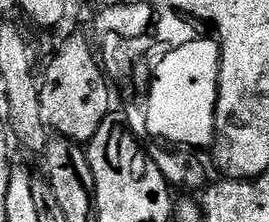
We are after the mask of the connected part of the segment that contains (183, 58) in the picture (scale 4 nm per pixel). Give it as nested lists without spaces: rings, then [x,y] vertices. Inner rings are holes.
[[[194,43],[160,63],[147,111],[151,138],[160,137],[167,144],[186,149],[208,148],[215,142],[216,101],[220,81],[220,44]]]

